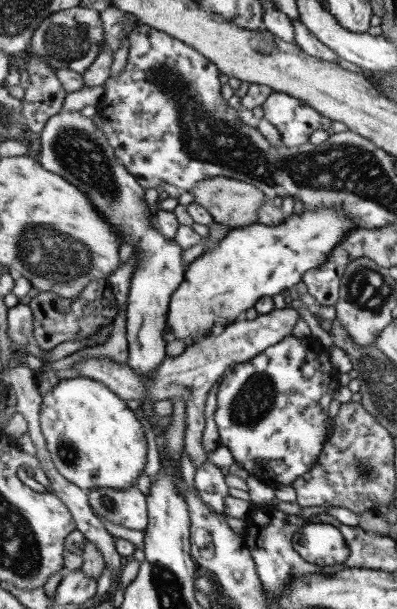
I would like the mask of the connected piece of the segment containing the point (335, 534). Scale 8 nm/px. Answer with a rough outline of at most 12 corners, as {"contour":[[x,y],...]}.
{"contour":[[331,524],[301,529],[294,548],[309,563],[345,563],[351,548]]}

